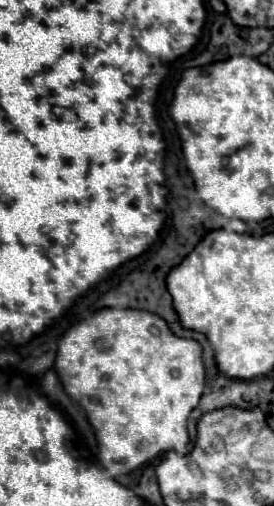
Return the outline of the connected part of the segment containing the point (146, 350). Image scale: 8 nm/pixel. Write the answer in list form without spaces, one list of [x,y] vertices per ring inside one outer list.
[[[99,309],[61,337],[55,371],[69,397],[87,411],[99,443],[99,463],[107,473],[129,473],[155,455],[167,459],[190,453],[187,417],[205,386],[201,345],[175,337],[159,315],[143,309]]]

